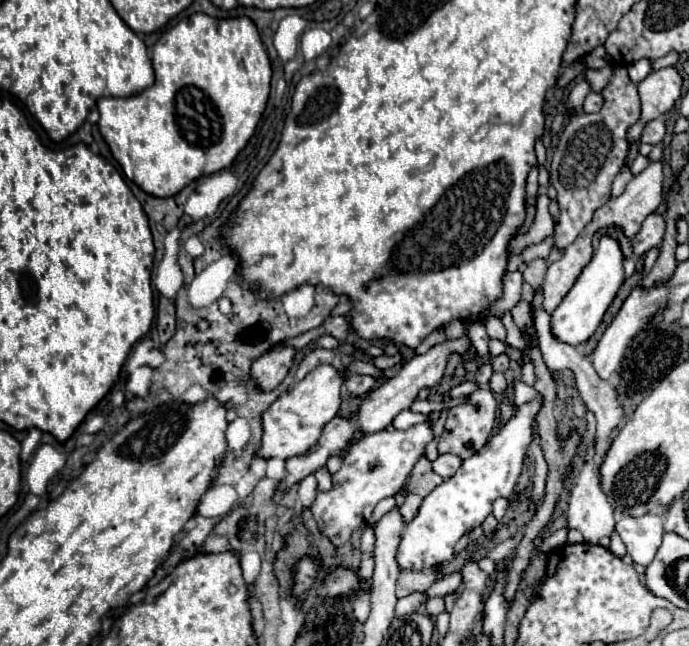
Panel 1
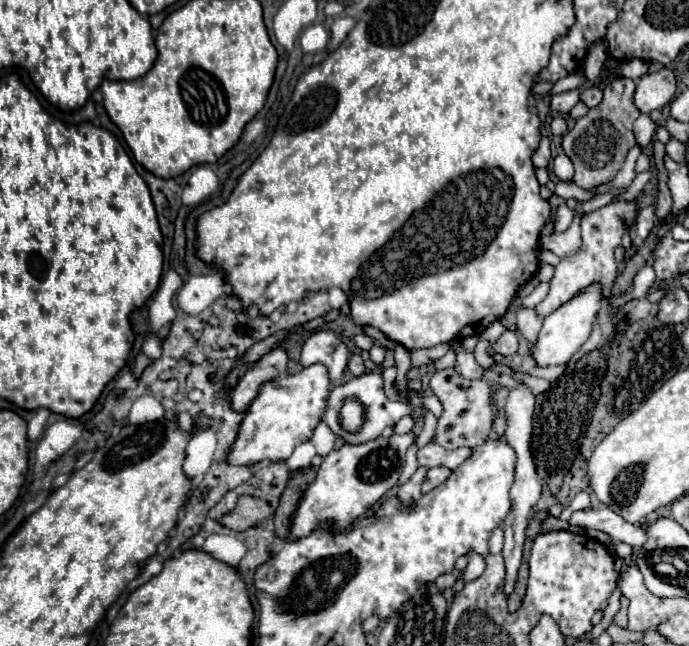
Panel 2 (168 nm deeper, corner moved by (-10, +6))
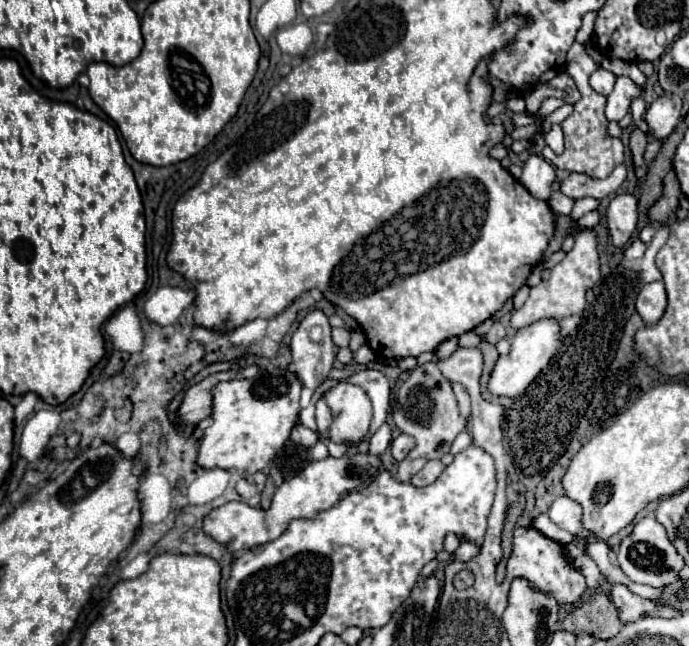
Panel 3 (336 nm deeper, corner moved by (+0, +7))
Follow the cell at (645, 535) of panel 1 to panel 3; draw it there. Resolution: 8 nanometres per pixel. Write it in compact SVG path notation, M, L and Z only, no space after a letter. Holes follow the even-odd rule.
M558 496L548 508L548 516L552 522L568 530L570 534L580 534L584 530L582 528L582 506L578 506L568 496Z

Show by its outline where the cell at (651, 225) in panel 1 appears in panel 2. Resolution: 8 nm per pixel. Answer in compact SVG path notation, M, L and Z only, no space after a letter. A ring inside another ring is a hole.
M642 207L640 209L638 221L636 221L636 227L634 227L634 233L632 233L632 241L634 241L636 247L640 247L648 239L648 235L654 229L656 221L658 221L658 217L656 217L654 207Z

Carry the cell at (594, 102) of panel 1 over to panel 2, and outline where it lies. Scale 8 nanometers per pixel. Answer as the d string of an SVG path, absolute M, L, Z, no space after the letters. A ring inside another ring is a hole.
M592 87L592 89L586 89L580 99L588 105L588 107L598 107L600 105L600 99L602 99L602 89L598 87Z

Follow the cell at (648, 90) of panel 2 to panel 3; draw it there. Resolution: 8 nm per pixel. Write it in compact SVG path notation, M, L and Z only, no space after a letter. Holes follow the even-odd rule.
M618 76L614 82L614 90L606 96L606 118L622 120L628 114L632 98L640 94L640 88L626 76Z

